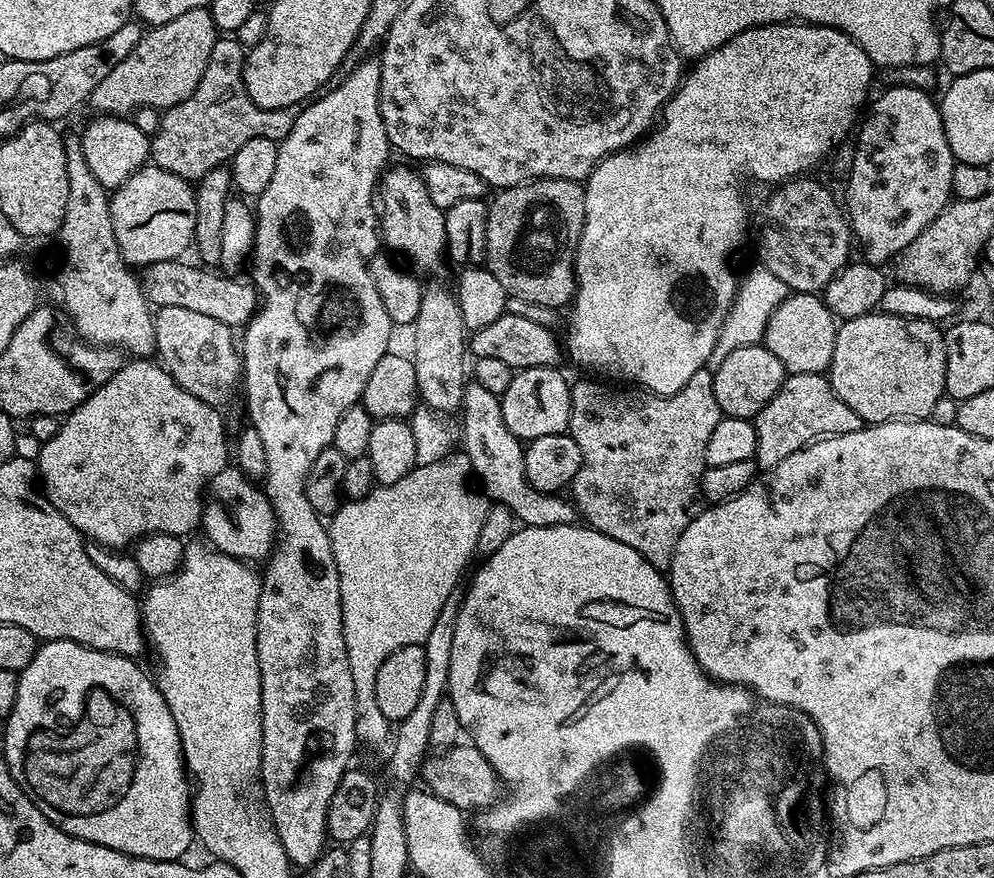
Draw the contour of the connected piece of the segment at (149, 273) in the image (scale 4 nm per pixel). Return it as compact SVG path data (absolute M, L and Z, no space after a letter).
M179 259L143 265L142 287L149 305L157 309L179 306L185 310L195 310L197 314L218 318L218 322L227 324L233 330L247 325L258 307L258 293L251 283L243 284L243 279L225 276L195 263L184 263L183 259Z

